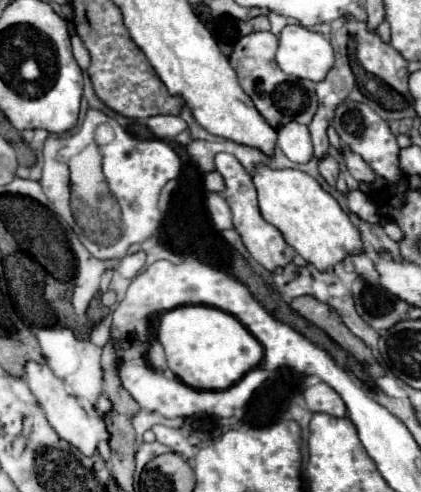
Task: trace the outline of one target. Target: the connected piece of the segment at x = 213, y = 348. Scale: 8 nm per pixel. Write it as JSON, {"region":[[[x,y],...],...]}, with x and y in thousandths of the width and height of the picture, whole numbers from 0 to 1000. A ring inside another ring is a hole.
{"region":[[[425,622],[382,638],[373,691],[392,707],[401,752],[463,793],[539,793],[625,728],[615,691],[558,642],[501,622]]]}

